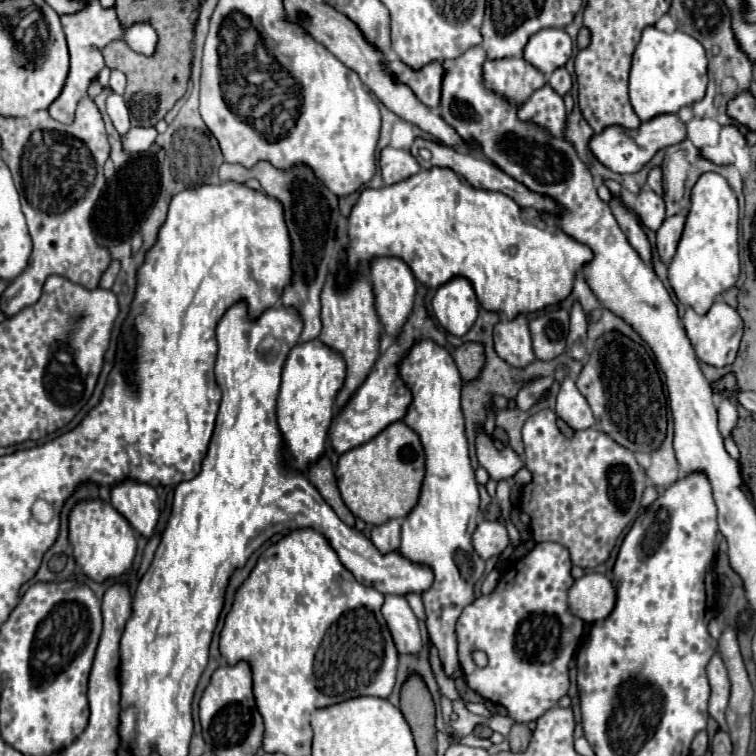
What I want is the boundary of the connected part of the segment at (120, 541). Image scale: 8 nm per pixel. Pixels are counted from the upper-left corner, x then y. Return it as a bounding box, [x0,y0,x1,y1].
[69,499,137,581]

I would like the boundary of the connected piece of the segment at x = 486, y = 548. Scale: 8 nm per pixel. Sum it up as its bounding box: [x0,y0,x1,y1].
[473,521,509,559]

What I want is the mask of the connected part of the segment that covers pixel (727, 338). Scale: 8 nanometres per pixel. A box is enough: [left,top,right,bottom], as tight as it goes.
[683,303,743,367]

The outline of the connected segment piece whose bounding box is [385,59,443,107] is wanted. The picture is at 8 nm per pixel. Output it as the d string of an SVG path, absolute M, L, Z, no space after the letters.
M387 59L385 69L403 85L411 87L415 97L427 105L427 107L437 107L441 101L441 81L443 81L443 65L439 61L433 61L417 71L411 67L405 67L401 59Z

